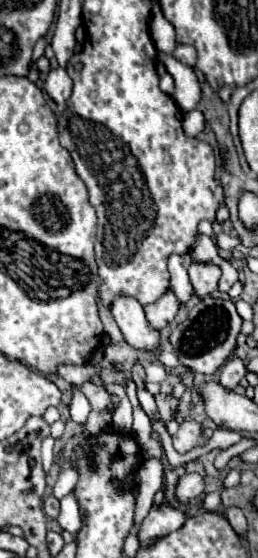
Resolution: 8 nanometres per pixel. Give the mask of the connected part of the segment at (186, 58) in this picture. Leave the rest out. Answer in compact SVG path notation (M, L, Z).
M178 44L178 46L174 48L172 56L176 56L176 58L178 58L182 64L186 64L186 66L194 66L194 62L196 62L196 50L194 50L192 46Z

